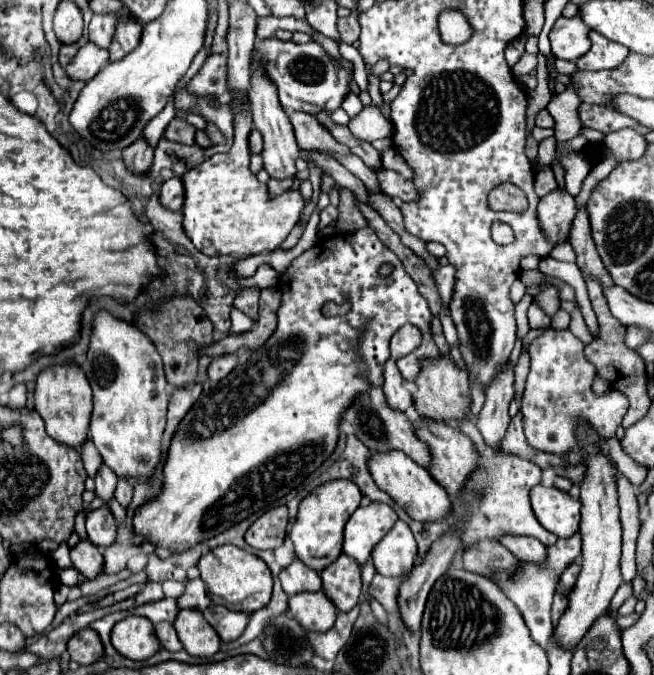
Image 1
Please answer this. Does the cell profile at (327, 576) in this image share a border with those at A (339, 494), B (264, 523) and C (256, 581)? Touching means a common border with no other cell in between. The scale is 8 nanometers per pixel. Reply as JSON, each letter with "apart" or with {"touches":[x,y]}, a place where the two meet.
{"A":{"touches":[331,563]},"B":"apart","C":"apart"}

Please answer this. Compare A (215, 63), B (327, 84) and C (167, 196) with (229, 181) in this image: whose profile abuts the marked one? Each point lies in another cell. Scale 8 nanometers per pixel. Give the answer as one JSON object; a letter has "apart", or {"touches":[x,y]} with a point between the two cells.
{"A":{"touches":[227,75]},"B":{"touches":[252,54]},"C":{"touches":[183,193]}}

